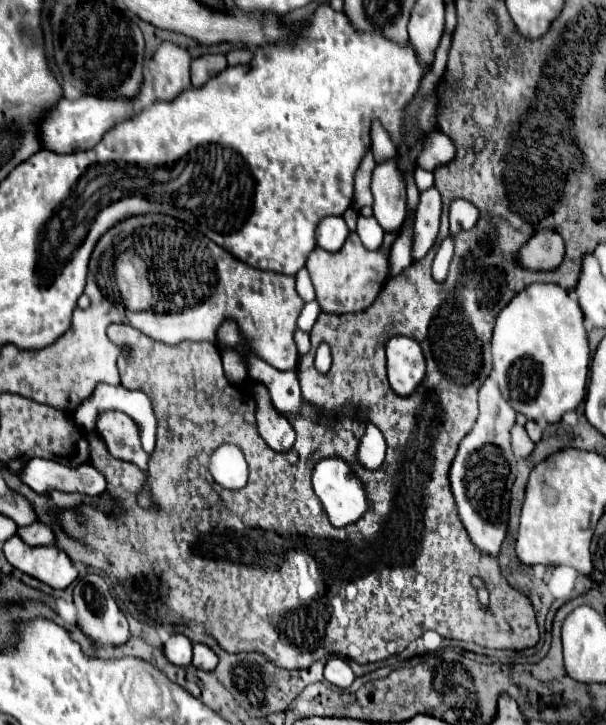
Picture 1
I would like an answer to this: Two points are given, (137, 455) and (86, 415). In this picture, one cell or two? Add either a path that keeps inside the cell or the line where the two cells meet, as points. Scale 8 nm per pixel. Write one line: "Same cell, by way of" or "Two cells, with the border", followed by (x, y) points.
Two cells, with the border (96, 433), (97, 427), (95, 426), (95, 424), (97, 424), (98, 417), (103, 412), (111, 410), (120, 411)

